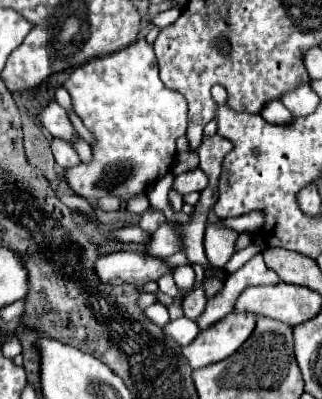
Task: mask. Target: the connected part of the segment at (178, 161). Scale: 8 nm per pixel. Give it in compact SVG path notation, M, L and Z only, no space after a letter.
M177 153L171 171L173 171L175 175L179 175L179 173L185 173L185 171L195 169L197 165L199 165L199 157L197 157L197 155L193 155L193 153L183 153L183 155Z

